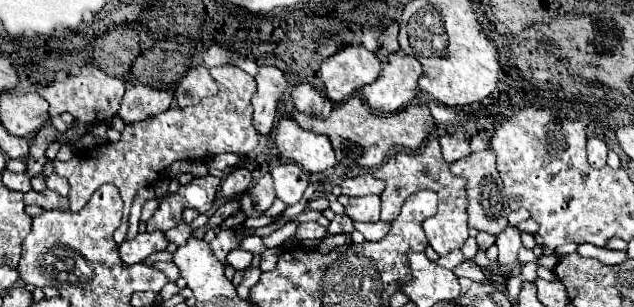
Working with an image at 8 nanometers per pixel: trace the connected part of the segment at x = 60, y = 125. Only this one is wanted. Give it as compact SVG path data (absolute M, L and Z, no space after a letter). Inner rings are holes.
M62 113L62 115L56 115L56 117L52 117L50 119L50 123L60 131L60 133L64 133L66 129L70 129L72 127L72 123L74 123L74 117L70 117L68 113Z

